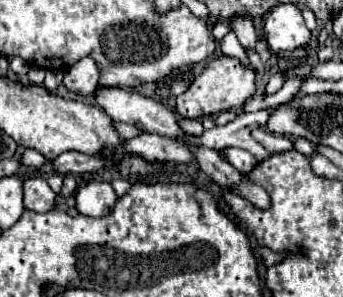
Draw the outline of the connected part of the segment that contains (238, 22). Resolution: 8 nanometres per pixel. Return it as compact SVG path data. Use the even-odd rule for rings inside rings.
M237 16L231 20L231 26L233 26L233 32L237 34L241 46L245 50L253 50L255 44L257 44L257 34L255 34L255 28L253 28L253 20L249 16Z

